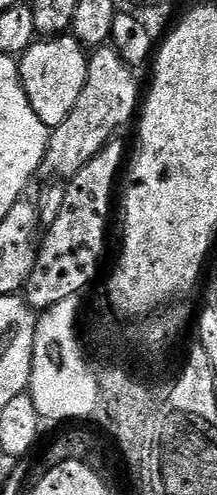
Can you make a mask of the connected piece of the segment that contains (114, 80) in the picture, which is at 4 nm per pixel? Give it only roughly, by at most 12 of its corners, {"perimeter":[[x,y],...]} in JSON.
{"perimeter":[[88,56],[83,93],[52,128],[45,181],[72,179],[139,111],[134,68]]}

